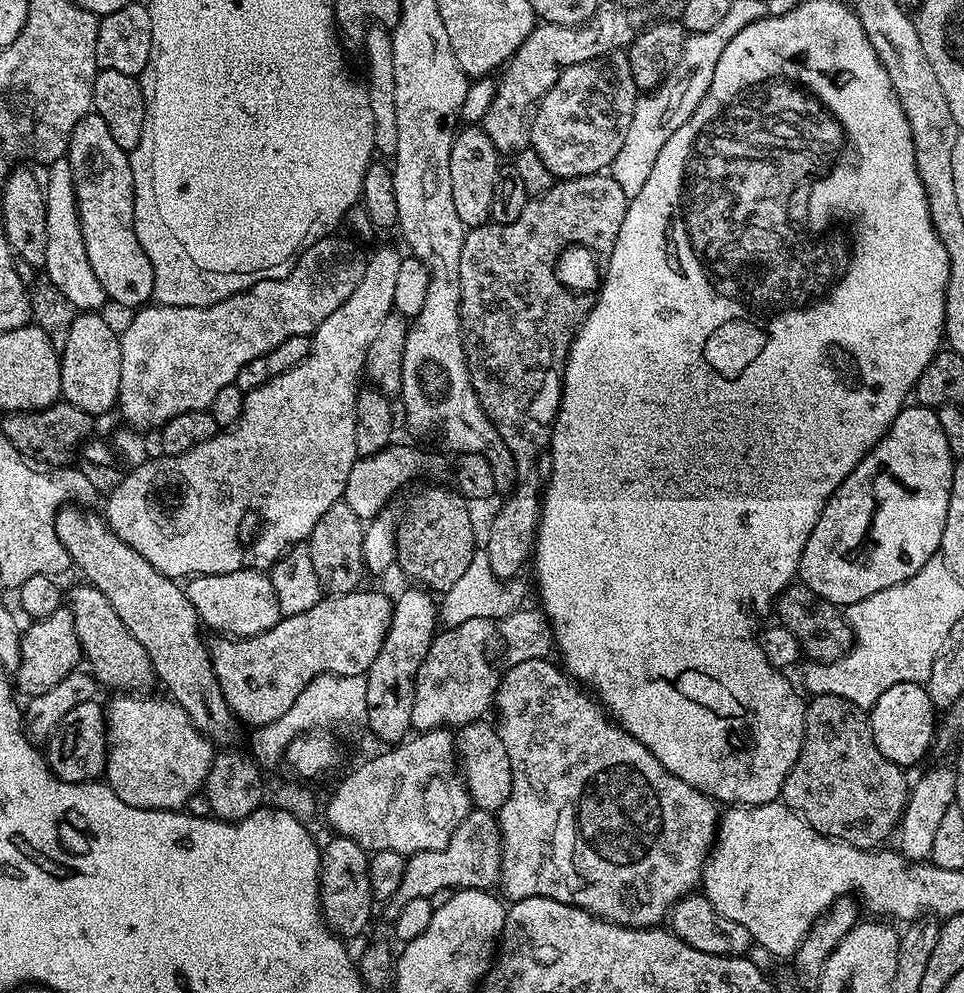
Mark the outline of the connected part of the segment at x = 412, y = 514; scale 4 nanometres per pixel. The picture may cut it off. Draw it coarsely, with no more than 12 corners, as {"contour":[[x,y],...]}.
{"contour":[[424,488],[398,524],[396,564],[436,594],[477,550],[469,501]]}

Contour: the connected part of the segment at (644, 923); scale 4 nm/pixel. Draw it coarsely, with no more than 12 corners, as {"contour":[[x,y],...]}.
{"contour":[[551,659],[494,697],[501,888],[623,928],[695,893],[717,805]]}

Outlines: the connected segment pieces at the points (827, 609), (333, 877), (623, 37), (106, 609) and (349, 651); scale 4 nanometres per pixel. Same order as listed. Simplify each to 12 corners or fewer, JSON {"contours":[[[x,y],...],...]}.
{"contours":[[[793,582],[775,605],[779,623],[812,662],[852,647],[847,615]],[[333,835],[320,848],[320,912],[341,938],[372,916],[369,853]],[[629,9],[537,23],[482,121],[497,153],[529,147],[534,105],[570,66],[627,49]],[[93,584],[67,593],[97,685],[140,694],[157,683],[142,642]],[[393,597],[321,598],[211,645],[241,725],[273,724],[314,678],[364,676]]]}

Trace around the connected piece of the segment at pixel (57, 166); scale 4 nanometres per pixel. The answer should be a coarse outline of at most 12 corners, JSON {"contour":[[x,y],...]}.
{"contour":[[67,159],[46,176],[42,271],[77,310],[106,304]]}

